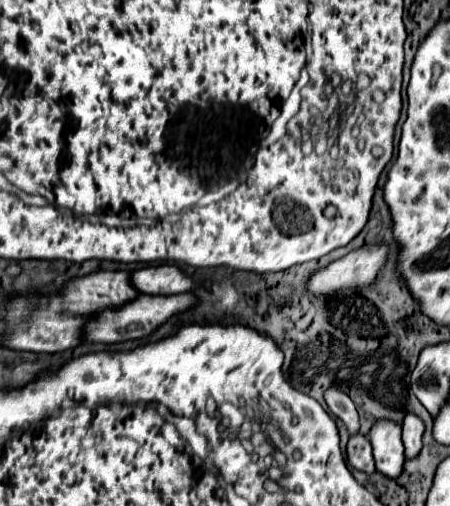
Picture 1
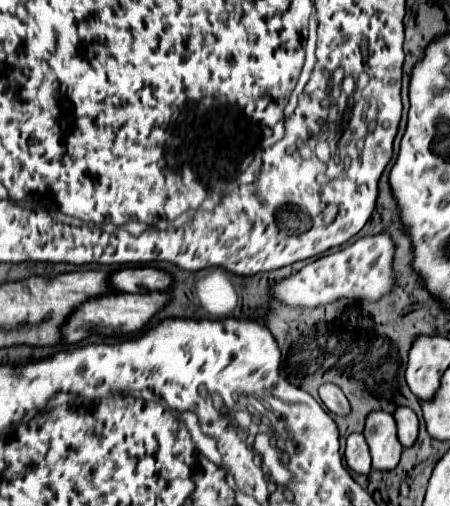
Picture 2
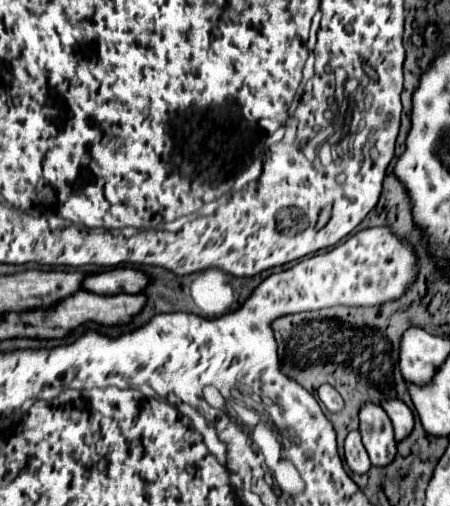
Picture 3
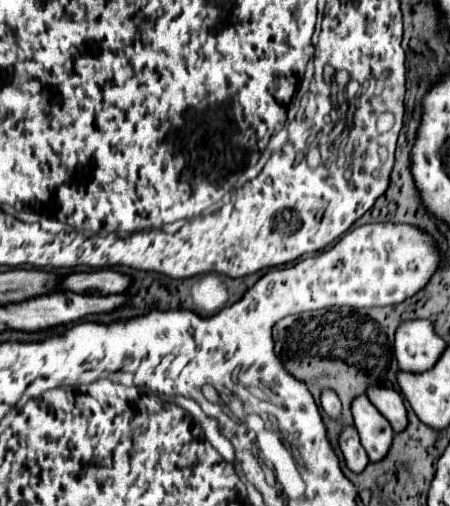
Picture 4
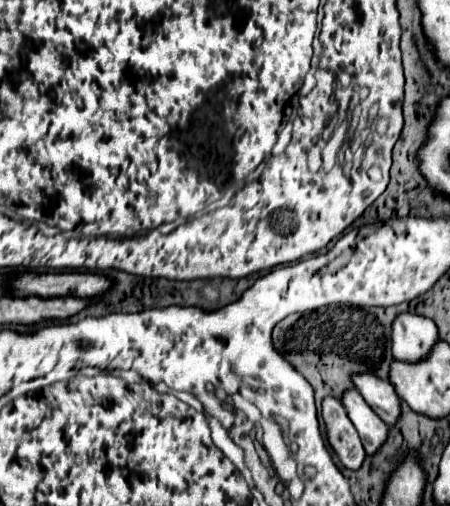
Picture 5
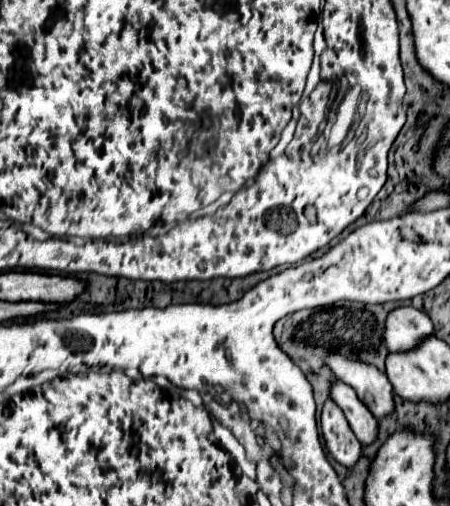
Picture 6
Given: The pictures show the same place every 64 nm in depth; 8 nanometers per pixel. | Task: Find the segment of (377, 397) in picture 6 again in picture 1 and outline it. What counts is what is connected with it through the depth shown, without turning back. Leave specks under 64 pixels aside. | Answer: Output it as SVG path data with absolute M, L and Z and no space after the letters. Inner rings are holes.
M412 412L408 416L404 416L404 420L402 420L402 442L406 446L406 456L408 458L412 458L420 452L422 432L424 432L424 424L418 416L412 416Z

